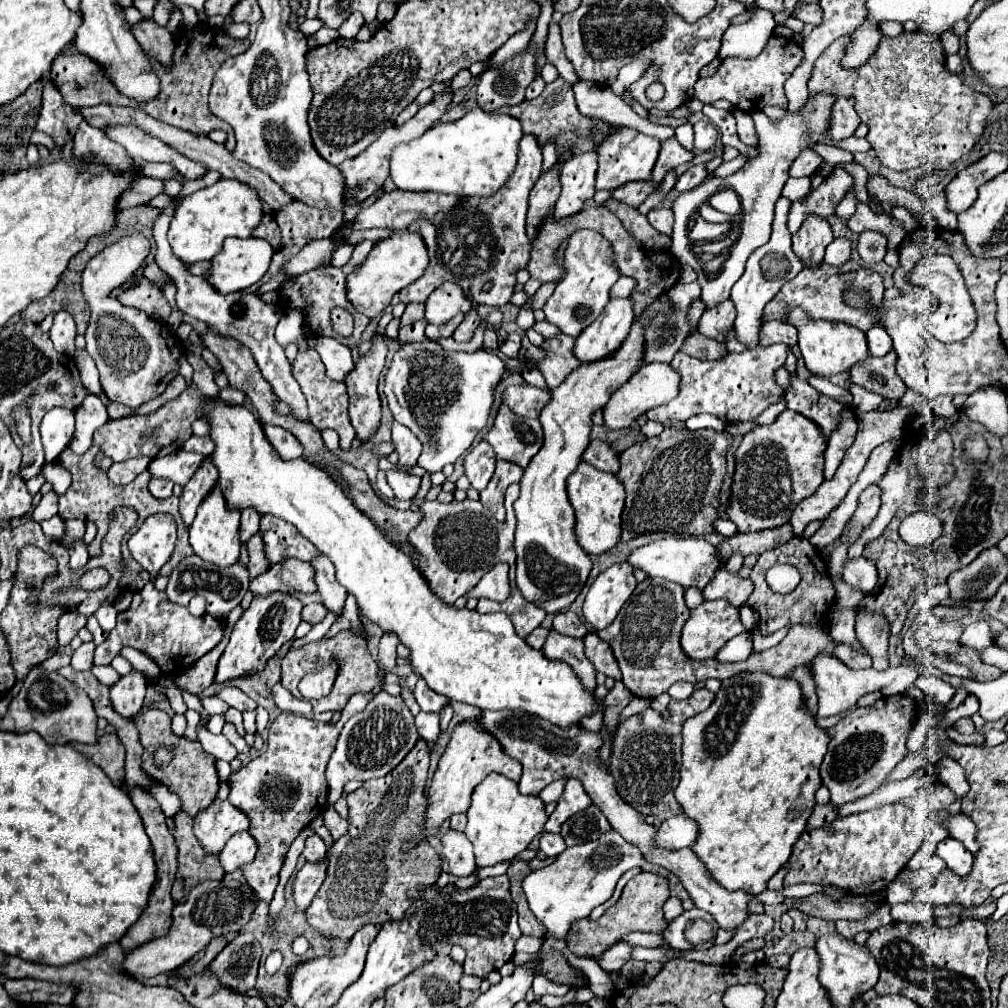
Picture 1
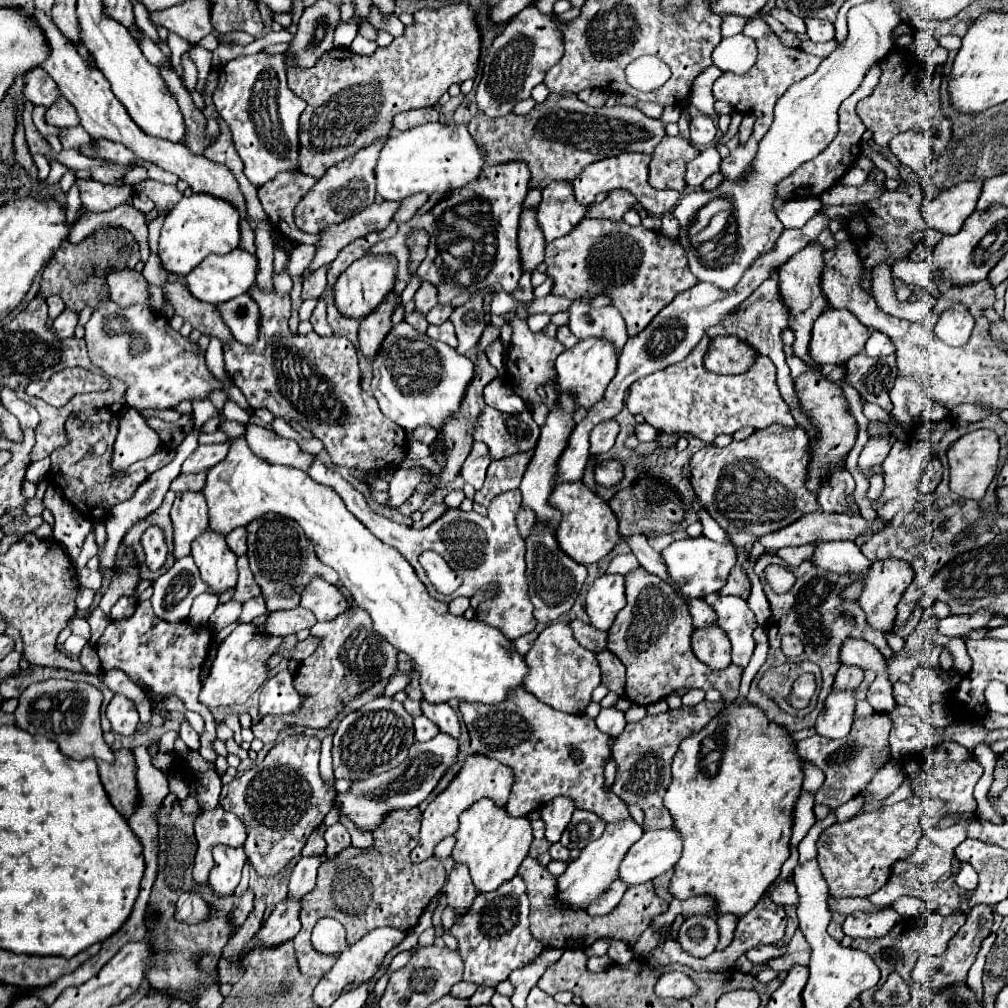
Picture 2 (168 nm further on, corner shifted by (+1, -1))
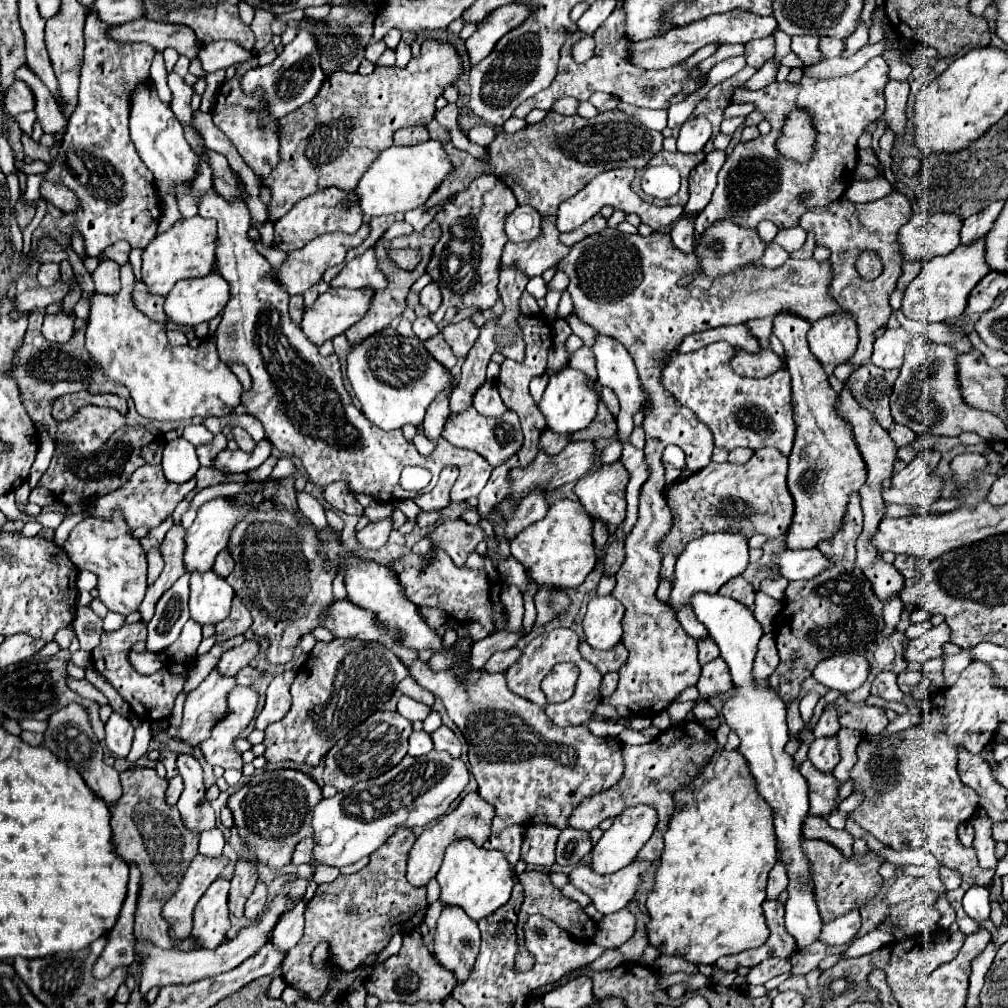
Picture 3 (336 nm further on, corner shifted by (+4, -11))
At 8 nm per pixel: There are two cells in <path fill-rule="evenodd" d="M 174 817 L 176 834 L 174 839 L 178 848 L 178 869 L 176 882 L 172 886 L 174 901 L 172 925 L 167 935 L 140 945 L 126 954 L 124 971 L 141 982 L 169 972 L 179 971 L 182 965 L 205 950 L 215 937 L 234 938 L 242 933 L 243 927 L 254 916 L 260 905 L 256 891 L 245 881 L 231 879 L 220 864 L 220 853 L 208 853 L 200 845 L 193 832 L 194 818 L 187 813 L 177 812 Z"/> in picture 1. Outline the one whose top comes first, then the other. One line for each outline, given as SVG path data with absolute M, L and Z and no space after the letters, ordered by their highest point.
M177 812L174 817L178 848L178 869L171 896L174 904L181 904L188 892L199 883L221 880L226 874L220 864L220 853L208 853L200 845L193 832L194 818L187 813Z
M228 874L221 880L199 883L188 892L184 902L174 904L172 925L167 935L144 943L126 954L124 971L141 982L160 973L168 975L169 972L179 971L182 965L189 963L192 957L205 950L215 937L232 939L242 933L243 927L251 920L251 916L254 916L259 905L256 891L247 882L231 879Z

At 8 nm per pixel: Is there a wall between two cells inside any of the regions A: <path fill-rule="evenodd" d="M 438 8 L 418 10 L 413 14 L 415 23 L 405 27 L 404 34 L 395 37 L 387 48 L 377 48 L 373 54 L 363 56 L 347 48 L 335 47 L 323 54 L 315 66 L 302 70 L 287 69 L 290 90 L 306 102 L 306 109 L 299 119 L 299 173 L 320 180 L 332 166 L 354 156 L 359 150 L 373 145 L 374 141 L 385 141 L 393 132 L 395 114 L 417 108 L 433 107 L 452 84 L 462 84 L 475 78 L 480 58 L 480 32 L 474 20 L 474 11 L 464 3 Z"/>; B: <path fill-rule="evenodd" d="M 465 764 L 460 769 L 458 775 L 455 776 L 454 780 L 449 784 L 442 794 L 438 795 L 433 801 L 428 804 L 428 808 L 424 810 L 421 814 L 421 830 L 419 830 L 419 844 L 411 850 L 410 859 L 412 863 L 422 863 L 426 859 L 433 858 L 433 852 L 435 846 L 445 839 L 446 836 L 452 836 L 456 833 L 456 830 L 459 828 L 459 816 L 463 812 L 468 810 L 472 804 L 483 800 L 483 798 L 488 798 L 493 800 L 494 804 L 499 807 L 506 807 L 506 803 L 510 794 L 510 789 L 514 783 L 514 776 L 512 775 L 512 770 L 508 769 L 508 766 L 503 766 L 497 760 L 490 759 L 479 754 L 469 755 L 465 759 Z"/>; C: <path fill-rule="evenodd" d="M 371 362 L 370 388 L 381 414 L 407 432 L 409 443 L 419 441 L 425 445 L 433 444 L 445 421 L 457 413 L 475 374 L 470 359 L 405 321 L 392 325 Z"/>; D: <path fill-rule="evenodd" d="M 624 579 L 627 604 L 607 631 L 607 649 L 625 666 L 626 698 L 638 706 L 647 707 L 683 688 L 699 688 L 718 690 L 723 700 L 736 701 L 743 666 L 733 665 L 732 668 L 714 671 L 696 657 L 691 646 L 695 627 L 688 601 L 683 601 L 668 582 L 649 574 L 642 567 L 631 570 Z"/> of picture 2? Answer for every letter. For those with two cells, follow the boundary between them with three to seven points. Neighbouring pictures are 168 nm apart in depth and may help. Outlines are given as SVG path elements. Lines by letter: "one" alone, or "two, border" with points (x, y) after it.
A: one
B: one
C: two, border (438, 431), (431, 425), (423, 424), (411, 429), (407, 433)
D: one

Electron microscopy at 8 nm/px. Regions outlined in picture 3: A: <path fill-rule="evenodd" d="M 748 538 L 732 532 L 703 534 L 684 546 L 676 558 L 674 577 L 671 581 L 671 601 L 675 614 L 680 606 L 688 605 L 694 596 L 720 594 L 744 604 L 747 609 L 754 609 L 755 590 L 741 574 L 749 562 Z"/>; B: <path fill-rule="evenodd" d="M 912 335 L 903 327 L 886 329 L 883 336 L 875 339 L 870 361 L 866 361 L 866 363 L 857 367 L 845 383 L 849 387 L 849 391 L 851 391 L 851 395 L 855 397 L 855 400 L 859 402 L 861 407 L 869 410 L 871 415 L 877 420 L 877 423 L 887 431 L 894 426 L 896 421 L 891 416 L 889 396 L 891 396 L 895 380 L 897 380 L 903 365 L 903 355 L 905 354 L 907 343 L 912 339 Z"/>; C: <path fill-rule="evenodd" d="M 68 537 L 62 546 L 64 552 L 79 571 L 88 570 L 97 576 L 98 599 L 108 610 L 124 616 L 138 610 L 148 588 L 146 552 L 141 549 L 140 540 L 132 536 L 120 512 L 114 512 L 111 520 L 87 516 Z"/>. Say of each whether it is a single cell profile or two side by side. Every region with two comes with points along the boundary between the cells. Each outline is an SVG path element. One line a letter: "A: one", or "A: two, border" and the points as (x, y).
A: two, border (740, 575), (731, 577), (718, 590), (718, 593)
B: two, border (870, 360), (872, 363), (885, 369), (899, 369)
C: one

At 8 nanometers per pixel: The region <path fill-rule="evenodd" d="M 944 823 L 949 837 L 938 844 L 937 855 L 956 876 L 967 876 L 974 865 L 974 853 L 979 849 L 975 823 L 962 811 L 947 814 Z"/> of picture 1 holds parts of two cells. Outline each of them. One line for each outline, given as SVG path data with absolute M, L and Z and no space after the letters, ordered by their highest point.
M962 811L949 813L945 817L944 823L950 837L961 841L972 854L976 853L979 849L976 840L976 826L970 817L967 817Z
M954 837L943 839L937 846L937 855L947 864L947 868L956 876L967 876L974 865L974 854L967 850L963 843Z

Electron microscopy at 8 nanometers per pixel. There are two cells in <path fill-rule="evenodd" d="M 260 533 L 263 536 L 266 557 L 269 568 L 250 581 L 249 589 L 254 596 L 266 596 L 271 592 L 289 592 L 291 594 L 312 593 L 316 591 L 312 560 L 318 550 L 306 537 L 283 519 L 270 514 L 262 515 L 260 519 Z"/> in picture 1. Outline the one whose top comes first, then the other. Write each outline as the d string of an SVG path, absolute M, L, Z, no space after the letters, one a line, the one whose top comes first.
M270 514L262 515L260 533L269 564L278 564L288 558L310 562L318 554L315 545L301 536L293 524Z
M288 558L278 564L269 564L265 572L250 581L249 589L254 596L266 596L271 592L312 593L316 591L314 570L311 562Z

